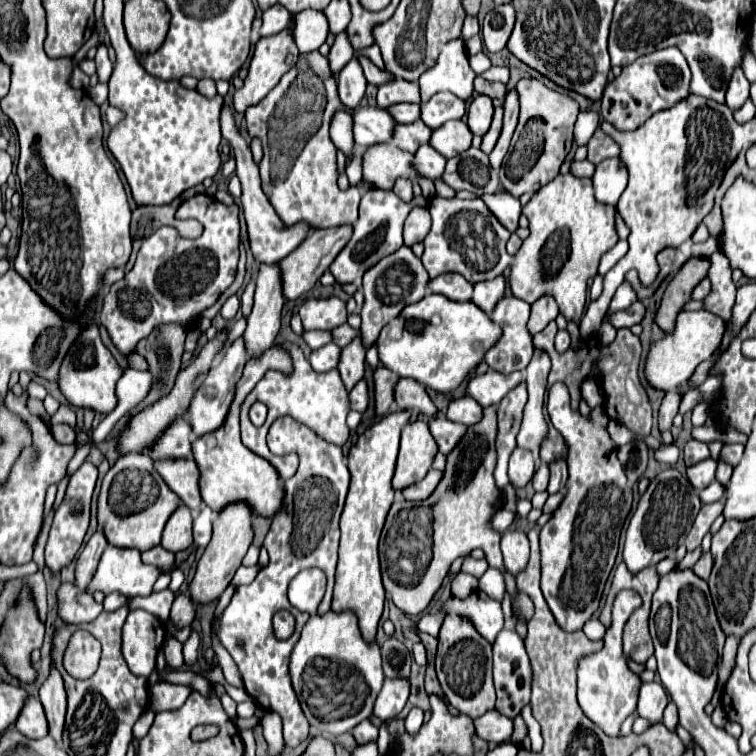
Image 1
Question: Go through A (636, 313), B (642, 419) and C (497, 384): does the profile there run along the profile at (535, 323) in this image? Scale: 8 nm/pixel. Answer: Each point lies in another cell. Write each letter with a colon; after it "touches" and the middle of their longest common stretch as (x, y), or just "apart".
A: apart
B: touches (543, 328)
C: apart

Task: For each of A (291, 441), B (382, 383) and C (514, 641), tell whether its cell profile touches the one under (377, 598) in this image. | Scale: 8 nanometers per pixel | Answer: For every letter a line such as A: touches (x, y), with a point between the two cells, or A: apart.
A: touches (337, 554)
B: touches (386, 413)
C: apart

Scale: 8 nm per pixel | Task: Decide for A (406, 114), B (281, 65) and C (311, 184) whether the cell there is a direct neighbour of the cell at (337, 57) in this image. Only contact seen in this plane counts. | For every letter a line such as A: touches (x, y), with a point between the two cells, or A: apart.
A: apart
B: apart
C: touches (329, 68)

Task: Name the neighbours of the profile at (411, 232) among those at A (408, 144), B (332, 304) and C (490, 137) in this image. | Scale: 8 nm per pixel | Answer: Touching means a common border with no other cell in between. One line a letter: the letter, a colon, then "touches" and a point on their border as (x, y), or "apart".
A: apart
B: apart
C: apart

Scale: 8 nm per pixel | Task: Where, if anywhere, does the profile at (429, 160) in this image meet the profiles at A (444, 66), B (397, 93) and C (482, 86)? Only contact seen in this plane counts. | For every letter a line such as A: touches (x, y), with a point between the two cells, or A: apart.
A: apart
B: apart
C: apart

